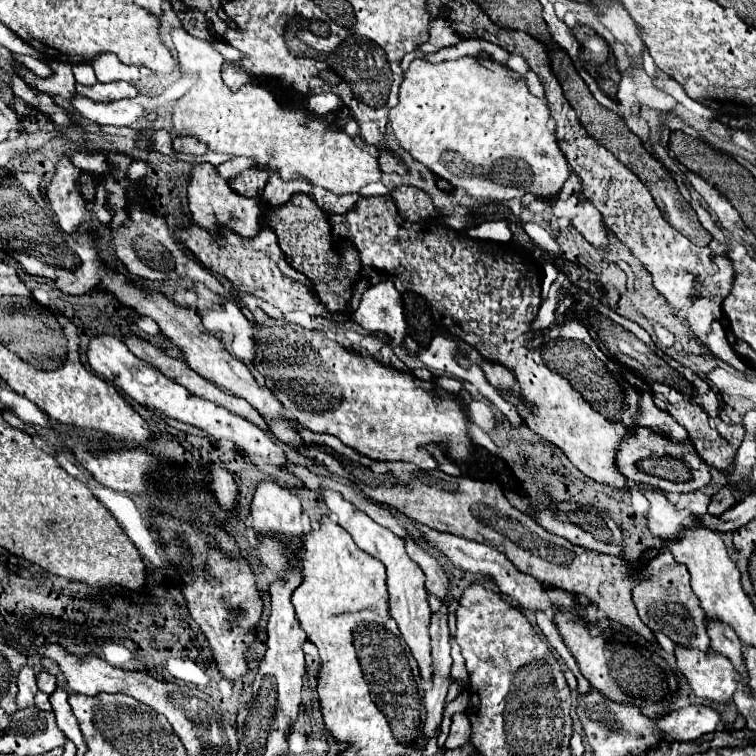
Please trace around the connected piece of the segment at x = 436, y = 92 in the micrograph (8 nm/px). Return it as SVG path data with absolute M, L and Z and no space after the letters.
M460 57L442 63L414 59L404 73L398 105L390 109L388 117L396 139L416 161L448 181L452 189L466 191L478 205L520 199L526 193L550 197L562 189L570 173L554 135L556 123L550 121L546 103L532 97L526 81L518 73L508 67L492 71L478 57Z

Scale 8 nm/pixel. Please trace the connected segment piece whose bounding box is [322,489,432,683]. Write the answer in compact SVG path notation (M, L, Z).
M324 489L322 495L324 495L324 501L330 509L330 515L334 515L336 523L350 533L350 537L356 541L356 545L362 551L366 551L368 555L372 555L372 557L376 557L378 561L384 563L384 567L386 567L386 587L388 587L388 595L390 595L390 615L396 619L406 645L410 647L414 659L418 661L422 679L426 683L432 683L432 657L430 657L432 647L430 647L430 635L428 635L428 625L430 625L432 611L430 611L430 605L428 605L428 593L424 589L424 581L426 581L424 571L406 555L402 537L398 537L390 529L378 525L366 513L354 509L348 501L344 501L340 497L340 493Z

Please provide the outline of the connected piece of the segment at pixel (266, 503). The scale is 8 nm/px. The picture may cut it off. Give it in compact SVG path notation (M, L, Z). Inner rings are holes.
M262 481L252 499L252 529L284 537L288 549L296 553L304 535L302 507L296 493L276 481Z

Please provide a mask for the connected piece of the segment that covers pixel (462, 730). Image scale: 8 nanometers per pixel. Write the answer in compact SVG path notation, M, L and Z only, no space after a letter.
M458 713L452 719L452 727L448 733L448 739L444 743L444 749L456 749L470 741L470 719L466 713Z

